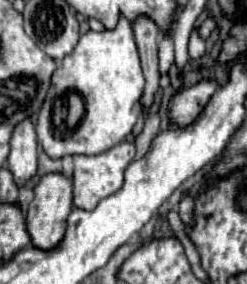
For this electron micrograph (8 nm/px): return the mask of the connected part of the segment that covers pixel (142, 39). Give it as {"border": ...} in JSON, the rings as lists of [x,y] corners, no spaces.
{"border":[[[142,17],[134,23],[134,35],[136,35],[138,51],[140,51],[142,71],[146,75],[142,107],[148,111],[158,91],[158,37],[160,37],[160,31],[150,19]]]}

